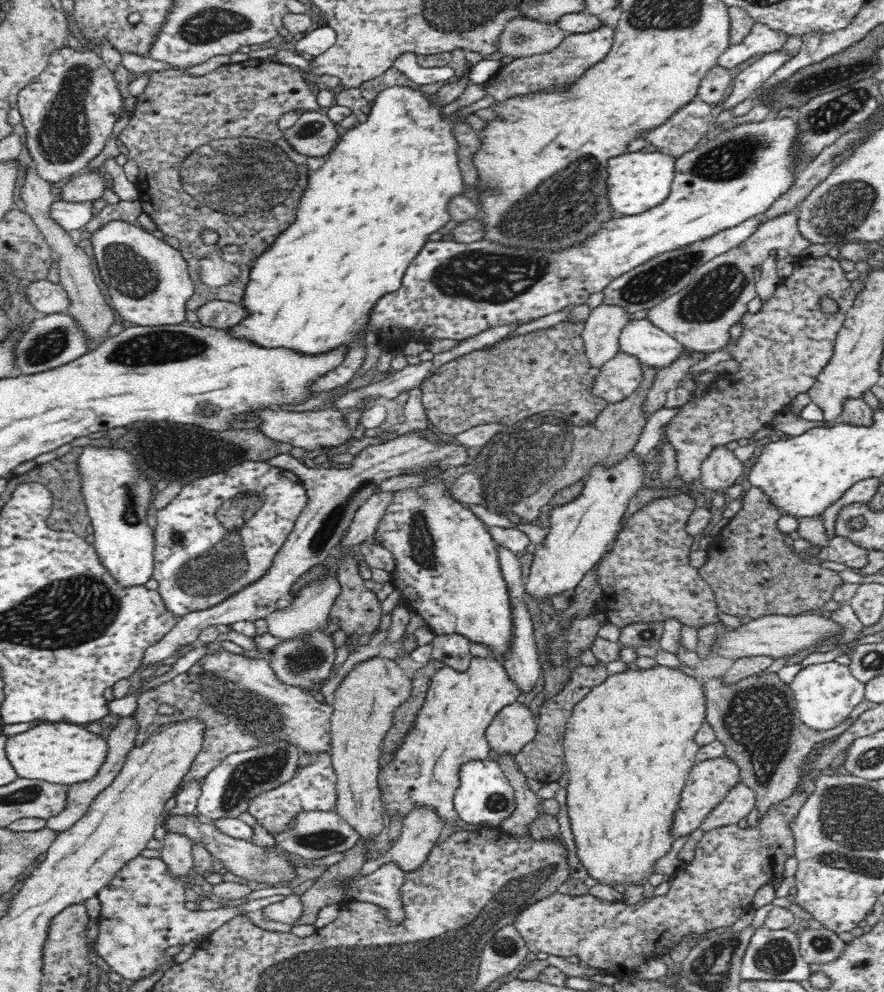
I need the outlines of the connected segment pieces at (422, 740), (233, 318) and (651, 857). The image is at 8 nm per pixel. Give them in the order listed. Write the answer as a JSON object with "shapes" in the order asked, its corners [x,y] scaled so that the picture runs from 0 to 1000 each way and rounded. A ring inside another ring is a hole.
{"shapes":[[[[535,662],[527,677],[514,676],[509,672],[493,676],[466,734],[451,748],[446,764],[439,767],[437,772],[432,772],[428,781],[431,811],[437,821],[441,824],[459,825],[459,821],[471,813],[488,813],[499,825],[501,833],[518,831],[519,821],[516,819],[512,804],[520,790],[520,776],[527,768],[552,765],[555,754],[549,738],[554,728],[570,712],[583,710],[588,702],[588,695],[575,684],[569,669],[557,662]]],[[[244,301],[227,305],[222,317],[229,329],[258,332],[260,329],[271,327],[281,319],[281,311],[276,311],[274,305]]],[[[743,670],[735,675],[710,674],[707,677],[690,679],[683,689],[670,694],[670,697],[649,712],[647,720],[640,728],[637,744],[638,769],[643,773],[640,817],[643,825],[645,825],[645,835],[649,841],[654,867],[663,875],[665,881],[672,887],[676,887],[679,891],[686,891],[686,893],[704,891],[708,894],[713,891],[731,891],[733,885],[743,878],[740,873],[742,867],[760,857],[764,847],[758,835],[762,829],[762,821],[767,817],[769,800],[771,800],[782,775],[788,771],[787,764],[792,752],[786,747],[786,740],[793,730],[798,728],[799,704],[794,697],[795,692],[798,690],[792,688],[787,681],[784,683],[771,676],[753,671]]]]}

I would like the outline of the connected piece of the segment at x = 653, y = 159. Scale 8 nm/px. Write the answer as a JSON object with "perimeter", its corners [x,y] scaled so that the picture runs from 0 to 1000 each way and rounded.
{"perimeter":[[[710,153],[688,161],[687,199],[695,216],[731,215],[753,202],[762,181],[765,160],[744,153]]]}

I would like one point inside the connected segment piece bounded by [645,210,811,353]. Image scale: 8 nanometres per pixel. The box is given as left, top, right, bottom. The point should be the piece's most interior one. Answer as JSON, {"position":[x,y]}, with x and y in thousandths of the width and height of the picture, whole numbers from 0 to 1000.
{"position":[792,319]}

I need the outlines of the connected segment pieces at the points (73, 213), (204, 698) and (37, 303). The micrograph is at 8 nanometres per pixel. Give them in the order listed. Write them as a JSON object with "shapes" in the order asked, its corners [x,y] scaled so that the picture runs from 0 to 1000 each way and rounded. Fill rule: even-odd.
{"shapes":[[[[106,203],[102,204],[61,204],[58,209],[60,222],[76,233],[95,231],[106,221]]],[[[253,653],[240,655],[209,679],[201,679],[192,688],[161,698],[155,708],[152,719],[155,726],[153,752],[161,752],[186,730],[213,724],[223,724],[231,729],[229,756],[200,792],[198,800],[217,786],[230,787],[260,760],[283,756],[294,750],[325,746],[339,752],[342,759],[354,763],[374,759],[376,711],[360,708],[355,702],[335,692],[320,690],[303,666],[262,659]],[[183,710],[195,711],[197,718],[192,721],[179,719]]],[[[45,282],[29,288],[27,292],[34,306],[50,317],[72,316],[77,314],[78,302],[69,286],[59,286],[54,282]]]]}

